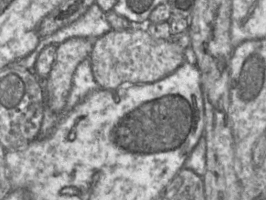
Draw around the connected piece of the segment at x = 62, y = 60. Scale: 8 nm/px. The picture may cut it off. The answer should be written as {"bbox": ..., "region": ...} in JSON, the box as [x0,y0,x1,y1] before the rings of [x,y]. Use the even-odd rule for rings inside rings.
{"bbox":[44,37,93,113],"region":[[[75,37],[57,45],[55,60],[48,77],[44,80],[46,105],[59,113],[66,105],[74,72],[77,66],[90,56],[93,40]]]}

